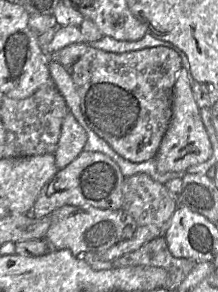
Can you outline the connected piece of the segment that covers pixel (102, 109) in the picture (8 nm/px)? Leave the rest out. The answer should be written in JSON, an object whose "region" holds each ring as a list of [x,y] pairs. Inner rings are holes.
{"region":[[[89,46],[72,65],[81,108],[92,130],[123,158],[141,163],[155,158],[172,117],[173,88],[182,69],[180,56],[158,46],[112,53]]]}

